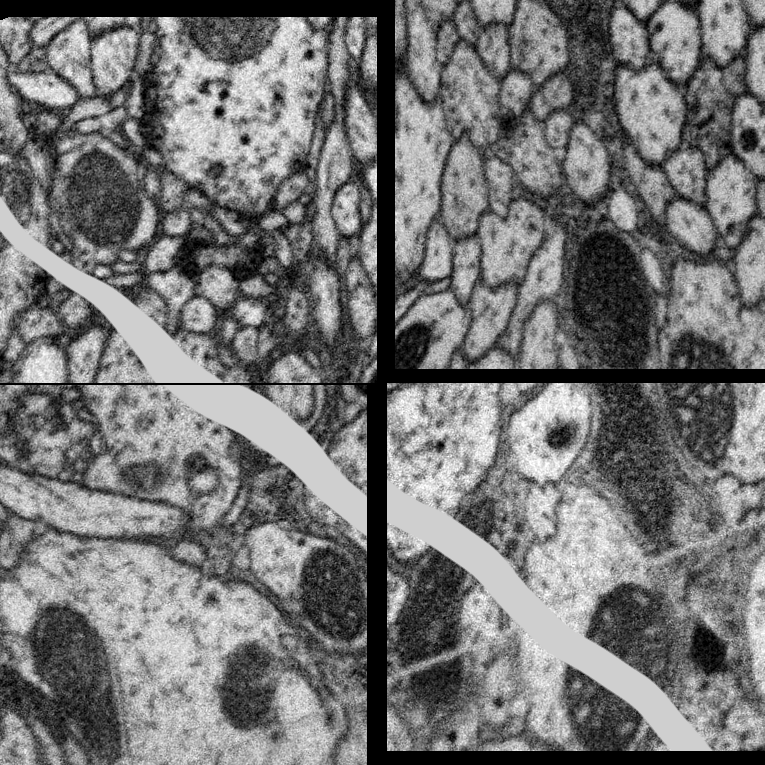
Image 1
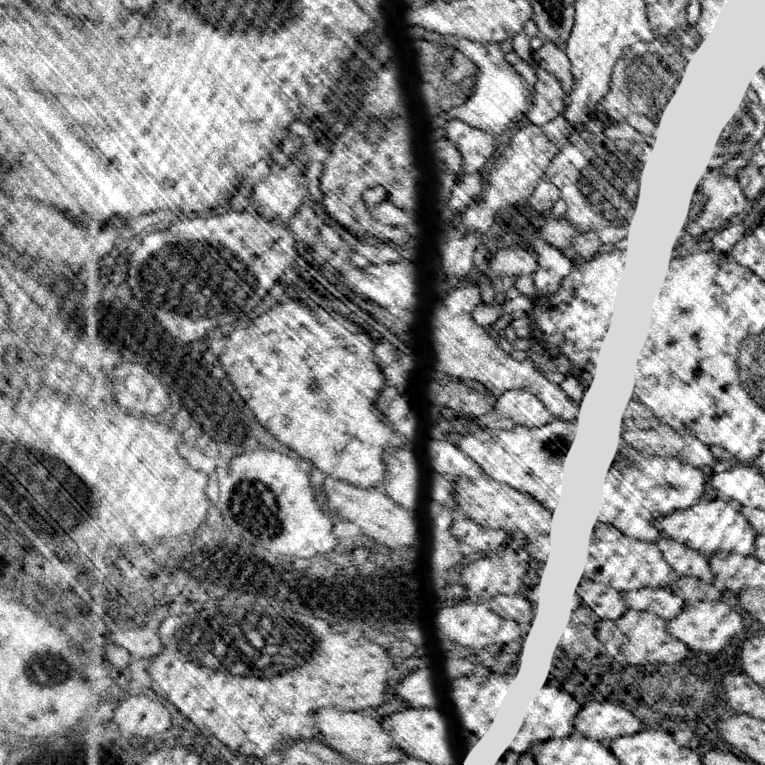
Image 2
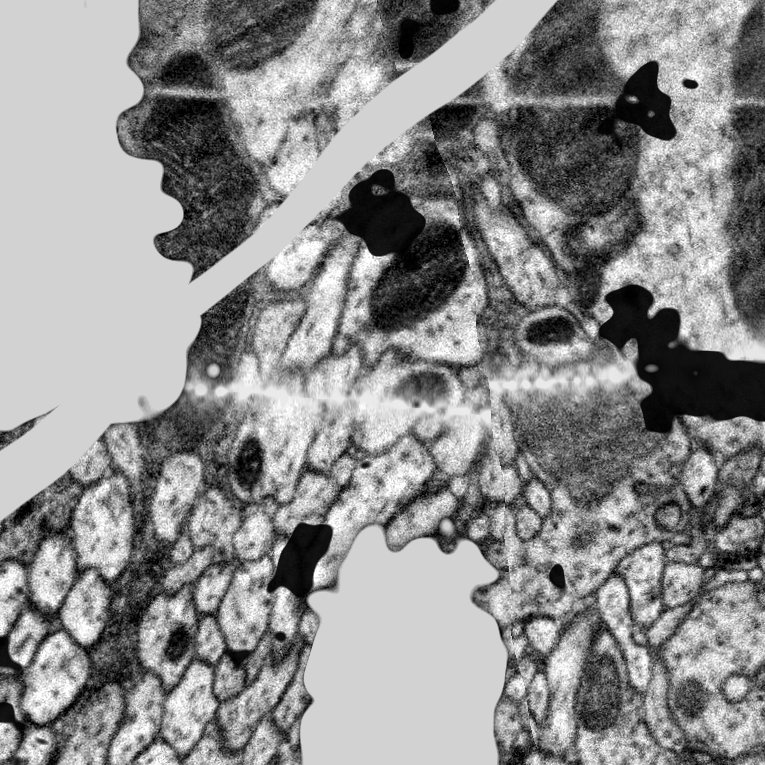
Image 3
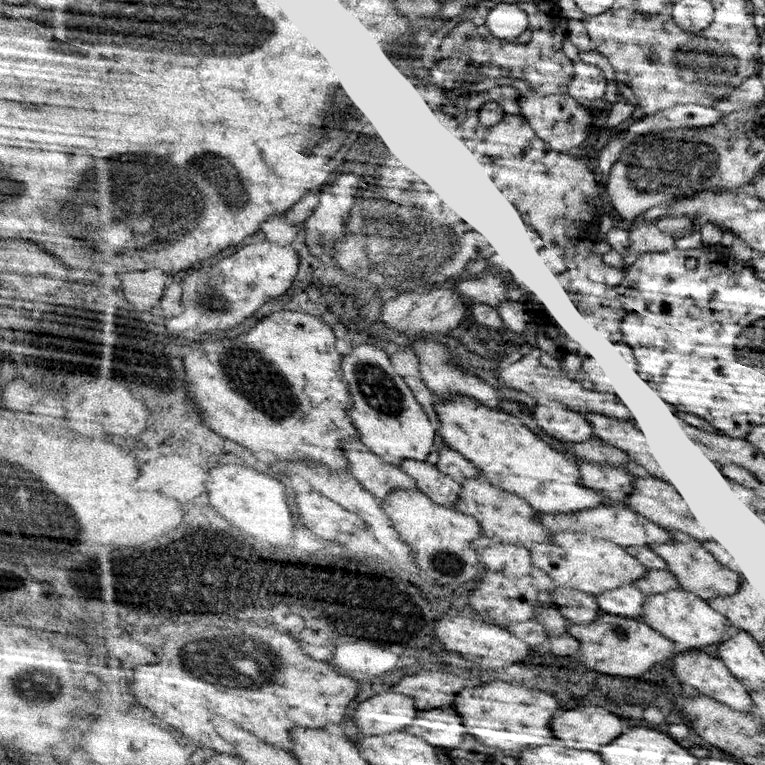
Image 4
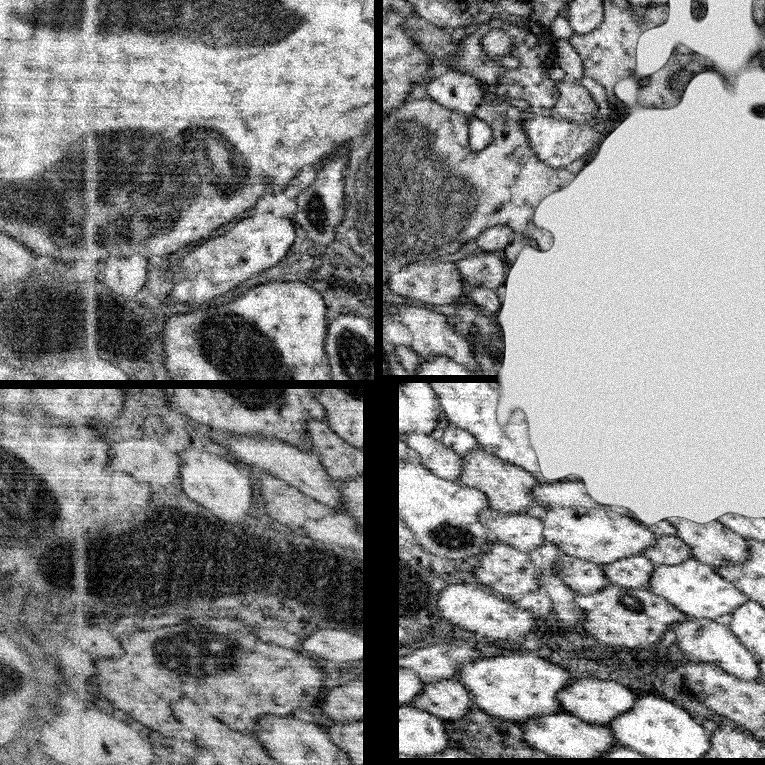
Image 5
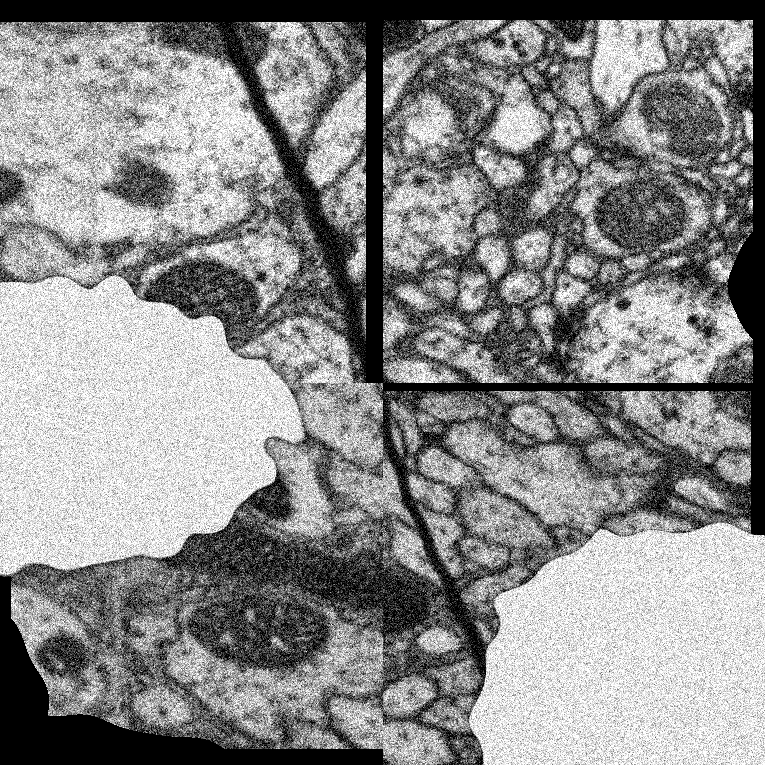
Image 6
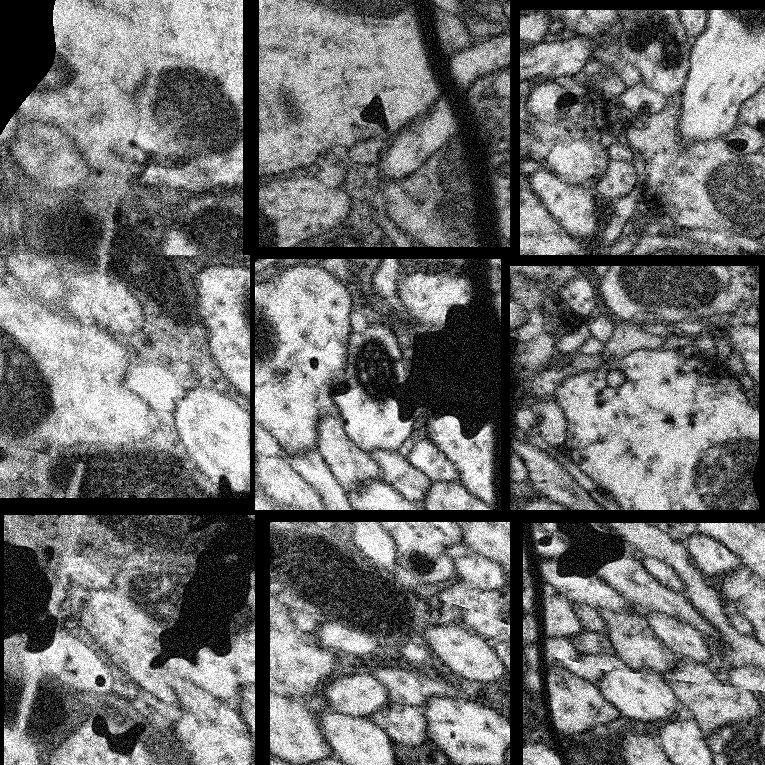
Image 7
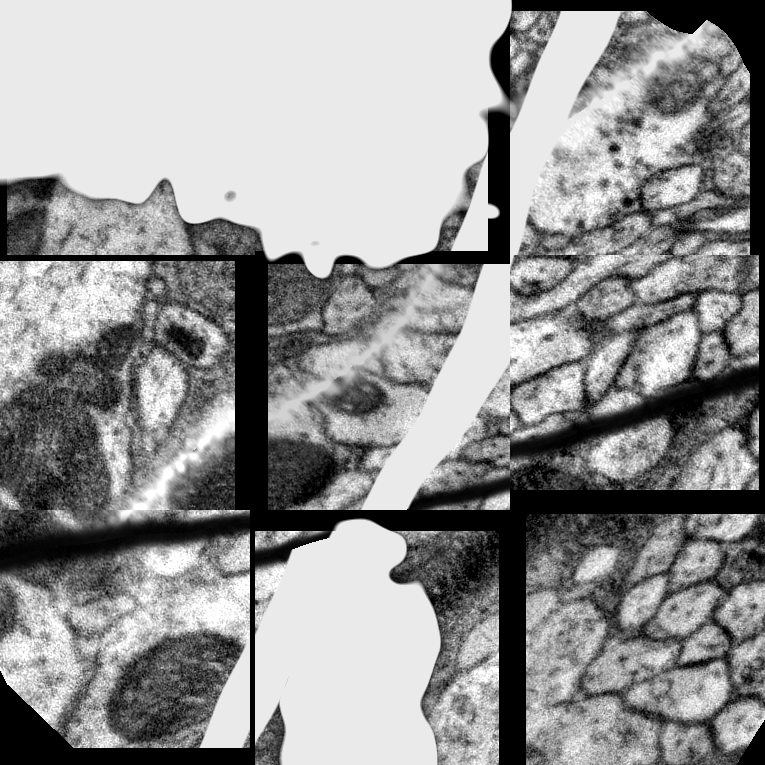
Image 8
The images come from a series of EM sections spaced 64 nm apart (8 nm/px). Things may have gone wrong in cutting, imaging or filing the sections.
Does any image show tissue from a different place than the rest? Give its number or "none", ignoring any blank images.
none

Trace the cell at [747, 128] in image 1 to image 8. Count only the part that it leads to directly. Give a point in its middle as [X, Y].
[744, 610]

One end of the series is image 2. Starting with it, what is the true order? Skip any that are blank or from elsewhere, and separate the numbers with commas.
2, 6, 1, 7, 4, 5, 3, 8

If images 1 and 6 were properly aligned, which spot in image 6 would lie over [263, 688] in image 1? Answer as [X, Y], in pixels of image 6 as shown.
[139, 194]

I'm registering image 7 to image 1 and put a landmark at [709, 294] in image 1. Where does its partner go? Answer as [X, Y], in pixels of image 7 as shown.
[299, 672]

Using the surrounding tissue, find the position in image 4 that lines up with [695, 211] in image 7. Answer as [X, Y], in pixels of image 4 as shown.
[665, 94]

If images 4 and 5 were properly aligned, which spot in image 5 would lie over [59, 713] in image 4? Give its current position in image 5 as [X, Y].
[25, 708]

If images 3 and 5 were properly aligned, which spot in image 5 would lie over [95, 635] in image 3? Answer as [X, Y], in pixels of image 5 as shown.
[618, 689]

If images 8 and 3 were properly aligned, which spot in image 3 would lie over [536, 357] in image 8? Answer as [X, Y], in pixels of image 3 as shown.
[341, 525]

